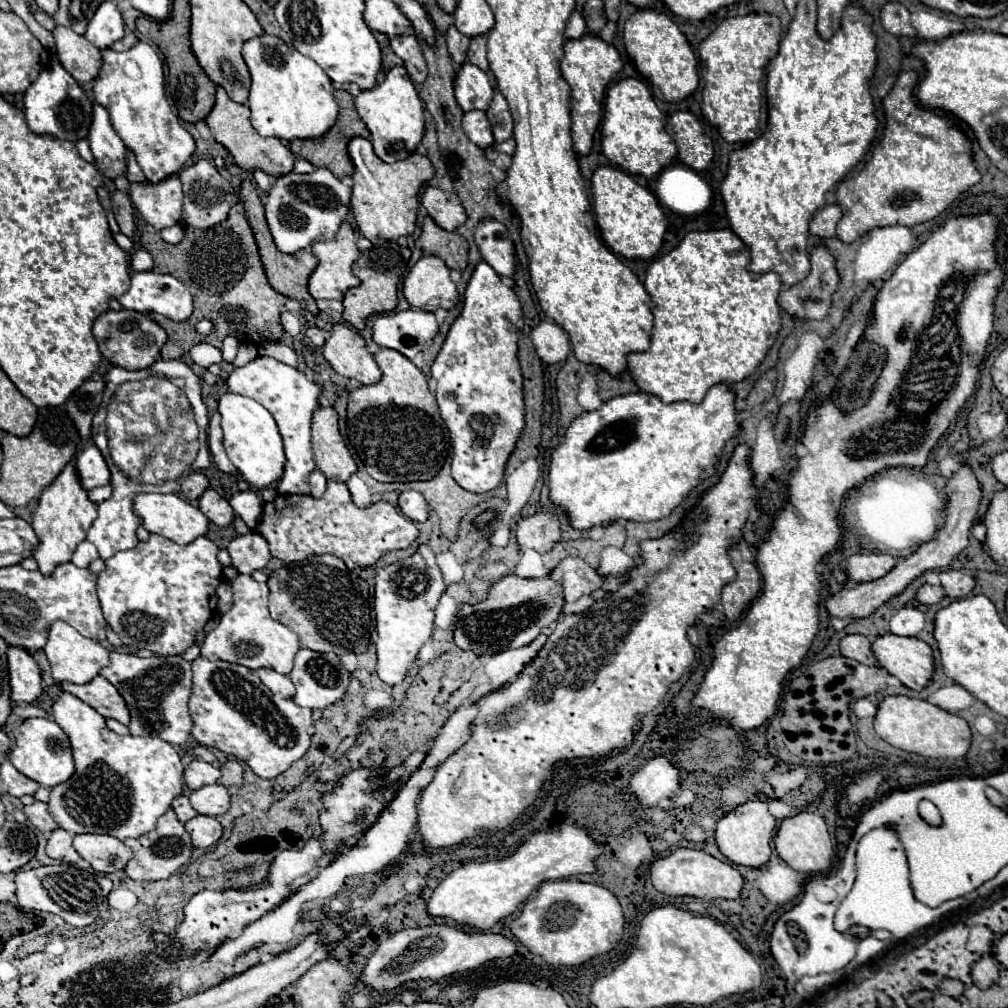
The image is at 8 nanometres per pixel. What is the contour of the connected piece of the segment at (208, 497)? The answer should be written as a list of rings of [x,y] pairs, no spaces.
[[[208,488],[200,496],[200,510],[208,516],[208,520],[216,526],[228,526],[234,520],[234,510],[226,498],[222,498],[216,490]]]

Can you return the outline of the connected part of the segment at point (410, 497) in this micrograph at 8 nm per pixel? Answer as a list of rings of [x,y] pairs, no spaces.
[[[414,490],[400,492],[398,508],[412,522],[426,522],[426,518],[428,518],[428,504],[420,492],[414,492]]]

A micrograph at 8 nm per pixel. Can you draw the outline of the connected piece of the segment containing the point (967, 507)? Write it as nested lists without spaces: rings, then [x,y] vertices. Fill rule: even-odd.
[[[960,466],[952,478],[948,480],[946,484],[946,494],[948,494],[948,506],[946,506],[946,522],[944,522],[944,528],[938,532],[938,536],[932,540],[932,542],[926,542],[922,544],[912,556],[908,558],[900,558],[898,564],[882,578],[878,580],[872,580],[872,582],[862,582],[862,584],[856,584],[854,588],[842,588],[838,594],[830,596],[828,602],[826,602],[826,608],[830,612],[832,618],[846,618],[846,616],[854,616],[854,618],[864,618],[864,616],[870,616],[874,610],[878,610],[882,604],[886,604],[888,600],[892,600],[894,596],[898,596],[900,592],[906,590],[906,586],[920,578],[926,570],[936,570],[936,568],[946,568],[954,556],[964,550],[968,546],[968,536],[970,536],[970,528],[972,528],[972,522],[974,522],[974,516],[978,512],[978,506],[980,506],[980,498],[982,498],[982,492],[980,492],[980,484],[972,472],[972,468],[968,466]]]

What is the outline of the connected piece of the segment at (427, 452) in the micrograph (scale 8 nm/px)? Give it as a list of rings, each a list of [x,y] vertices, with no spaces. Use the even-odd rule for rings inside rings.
[[[380,348],[374,354],[376,364],[382,370],[382,380],[370,386],[362,386],[352,390],[348,396],[348,436],[354,438],[350,444],[354,446],[358,458],[362,460],[366,472],[378,482],[414,482],[414,480],[430,480],[442,468],[448,454],[448,434],[444,420],[440,418],[440,410],[436,398],[430,394],[426,376],[400,352],[390,348]]]

